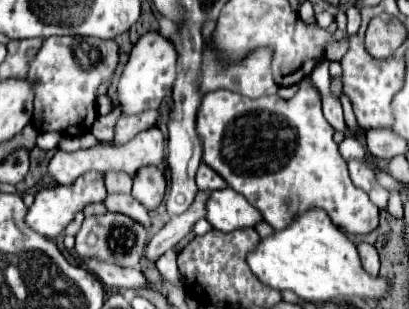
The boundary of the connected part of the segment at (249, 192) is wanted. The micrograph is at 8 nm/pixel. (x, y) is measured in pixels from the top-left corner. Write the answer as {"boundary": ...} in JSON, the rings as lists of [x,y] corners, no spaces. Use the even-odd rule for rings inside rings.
{"boundary":[[[308,78],[298,84],[298,92],[290,100],[284,100],[280,96],[262,96],[252,100],[230,90],[212,90],[204,94],[204,102],[196,118],[196,130],[200,130],[200,138],[204,142],[204,162],[216,170],[230,188],[234,188],[256,210],[260,210],[262,218],[272,228],[284,226],[292,214],[312,206],[326,210],[332,222],[350,234],[368,234],[378,226],[378,206],[372,204],[364,190],[358,190],[352,184],[346,160],[340,156],[338,144],[332,138],[334,128],[322,116],[320,94],[314,86],[308,84]]]}

